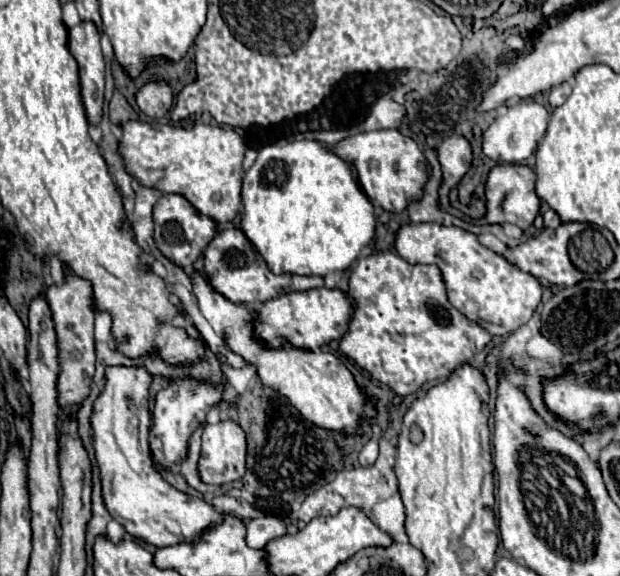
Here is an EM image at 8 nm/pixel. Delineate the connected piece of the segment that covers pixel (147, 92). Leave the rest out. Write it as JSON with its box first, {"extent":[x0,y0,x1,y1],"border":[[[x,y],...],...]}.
{"extent":[136,83,172,119],"border":[[[148,83],[138,91],[136,103],[146,117],[162,119],[172,109],[172,89],[168,83]]]}

